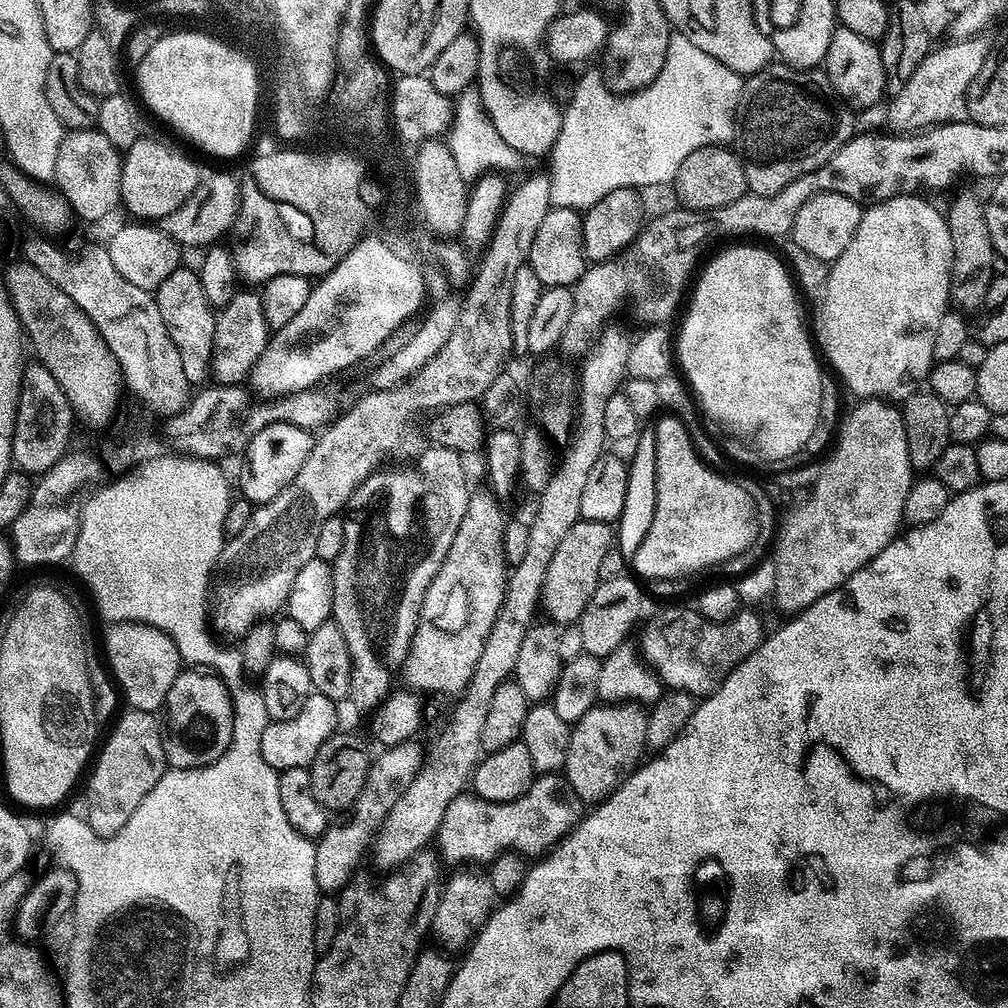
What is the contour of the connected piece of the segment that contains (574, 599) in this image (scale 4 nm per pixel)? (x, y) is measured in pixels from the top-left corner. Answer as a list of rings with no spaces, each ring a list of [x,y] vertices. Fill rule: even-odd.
[[[578,519],[570,526],[566,538],[558,542],[558,550],[554,550],[554,558],[550,558],[550,570],[547,571],[543,599],[548,600],[548,612],[557,625],[567,626],[579,621],[582,610],[586,610],[586,602],[594,594],[601,582],[598,569],[606,550],[614,547],[614,528],[606,522],[590,522]]]

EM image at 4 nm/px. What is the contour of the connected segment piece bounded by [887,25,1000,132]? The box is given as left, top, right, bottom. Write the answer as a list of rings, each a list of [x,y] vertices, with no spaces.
[[[983,28],[968,40],[950,40],[950,43],[931,49],[918,64],[917,70],[907,79],[906,86],[893,95],[889,110],[889,125],[900,132],[921,131],[935,124],[961,120],[966,114],[967,90],[977,77],[986,55],[996,47],[1000,38],[998,28]]]

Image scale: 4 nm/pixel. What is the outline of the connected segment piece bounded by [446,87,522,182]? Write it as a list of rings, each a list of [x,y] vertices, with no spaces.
[[[470,87],[462,95],[455,97],[452,121],[448,125],[446,143],[454,156],[455,165],[467,182],[475,181],[476,177],[496,171],[509,174],[522,163],[522,157],[514,146],[506,146],[502,142],[502,134],[492,125],[492,117],[486,113],[482,96],[475,87]]]

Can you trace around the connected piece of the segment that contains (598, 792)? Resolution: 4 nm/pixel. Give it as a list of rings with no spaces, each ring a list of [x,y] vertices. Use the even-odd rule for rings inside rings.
[[[635,702],[597,703],[582,714],[578,723],[571,725],[570,746],[566,750],[562,775],[585,805],[595,806],[605,800],[640,767],[649,751],[647,725],[645,705]]]

